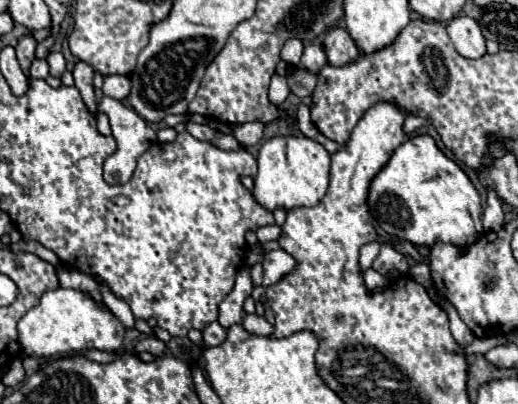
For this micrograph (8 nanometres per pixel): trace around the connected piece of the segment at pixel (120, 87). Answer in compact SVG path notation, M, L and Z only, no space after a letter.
M107 75L103 81L103 93L113 99L125 99L131 91L129 79L125 75Z

